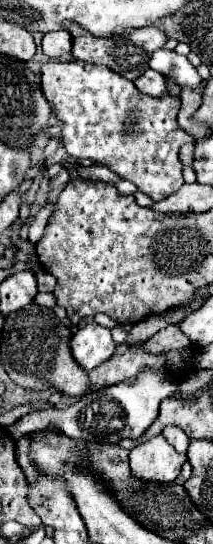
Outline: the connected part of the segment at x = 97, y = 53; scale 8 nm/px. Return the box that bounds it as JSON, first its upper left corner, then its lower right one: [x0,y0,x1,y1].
[67,24,167,80]

